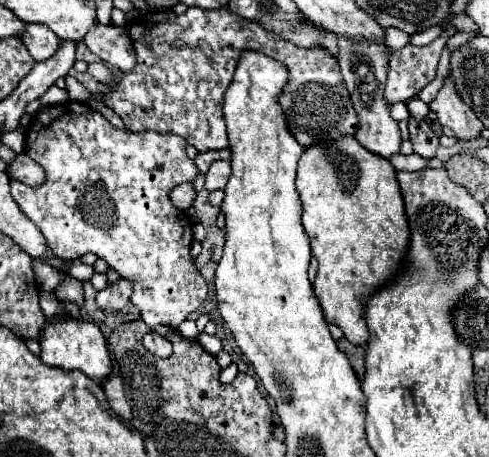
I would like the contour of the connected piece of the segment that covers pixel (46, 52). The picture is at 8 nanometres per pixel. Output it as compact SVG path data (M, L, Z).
M37 23L25 25L21 41L27 45L27 49L35 61L49 59L59 47L59 37L49 27L43 27Z

